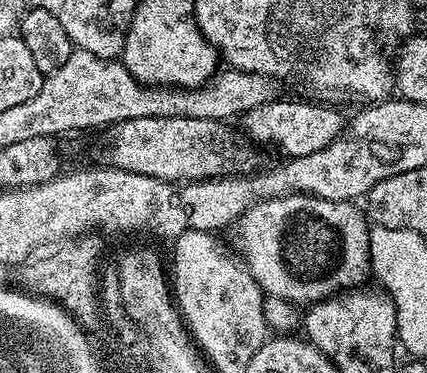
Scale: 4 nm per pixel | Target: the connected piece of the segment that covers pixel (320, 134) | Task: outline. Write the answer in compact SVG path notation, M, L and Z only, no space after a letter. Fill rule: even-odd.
M276 98L249 110L242 117L243 128L259 144L272 144L284 152L284 157L313 154L339 137L345 127L345 116L323 104L306 104L303 100Z

